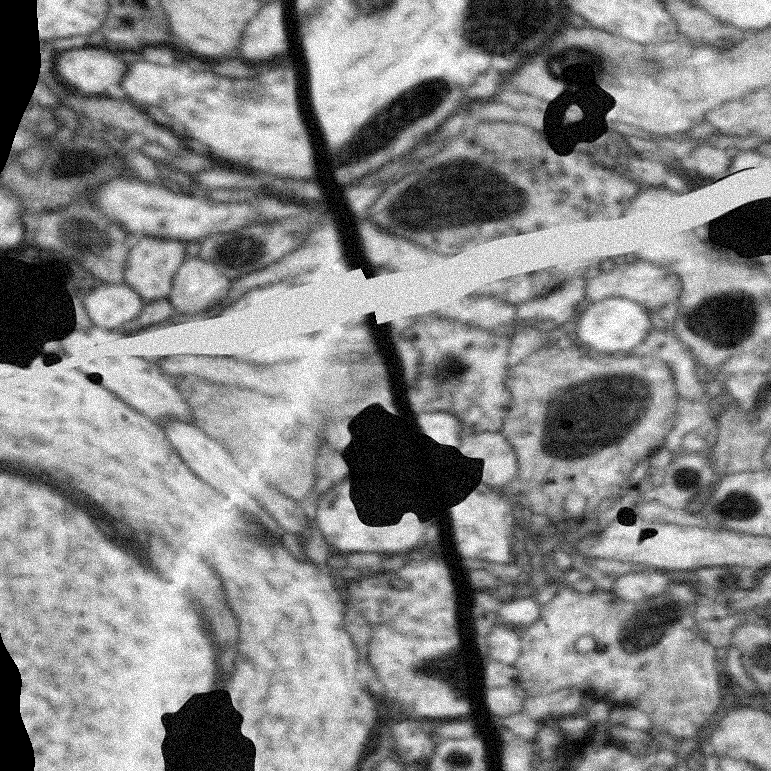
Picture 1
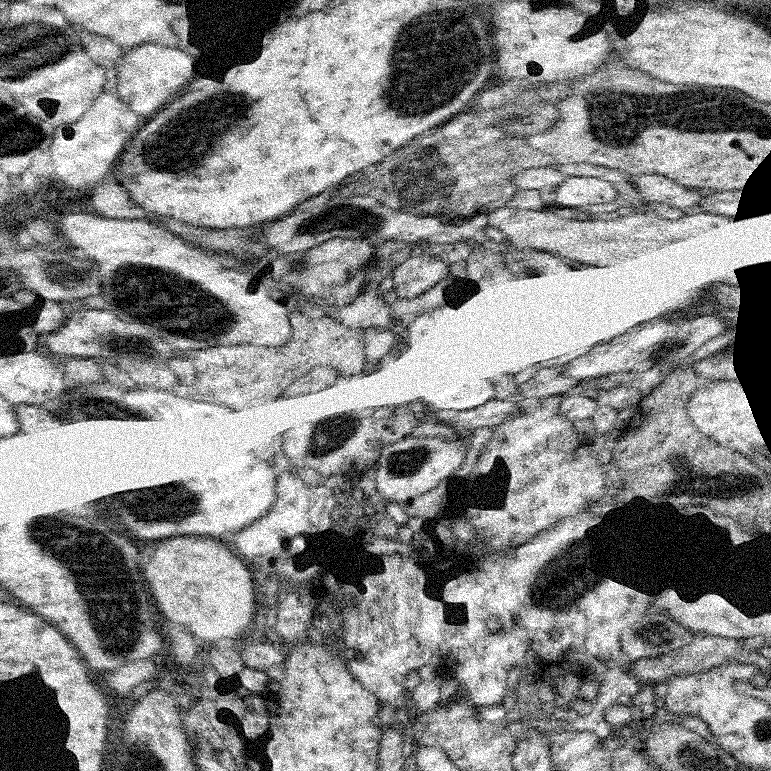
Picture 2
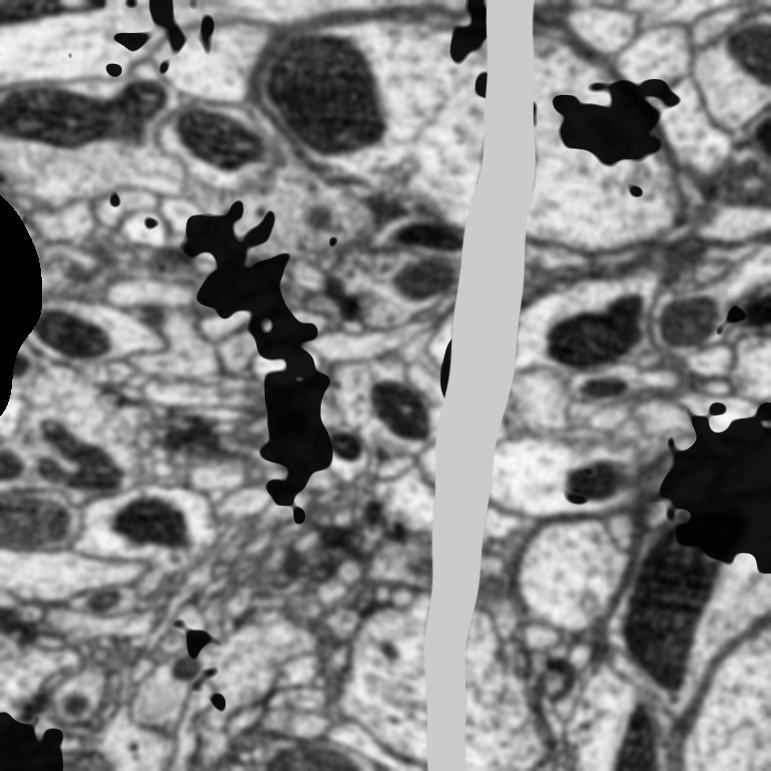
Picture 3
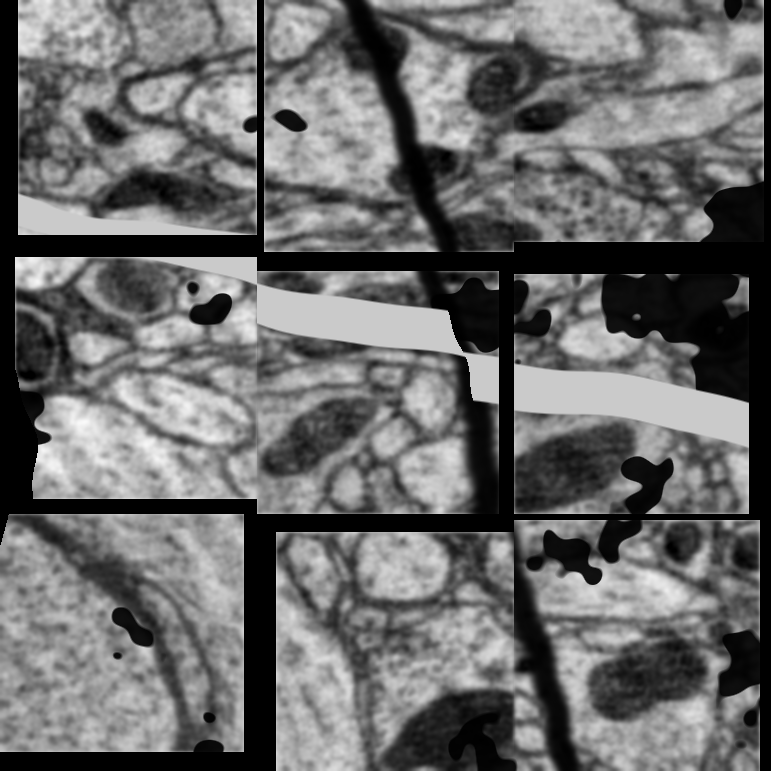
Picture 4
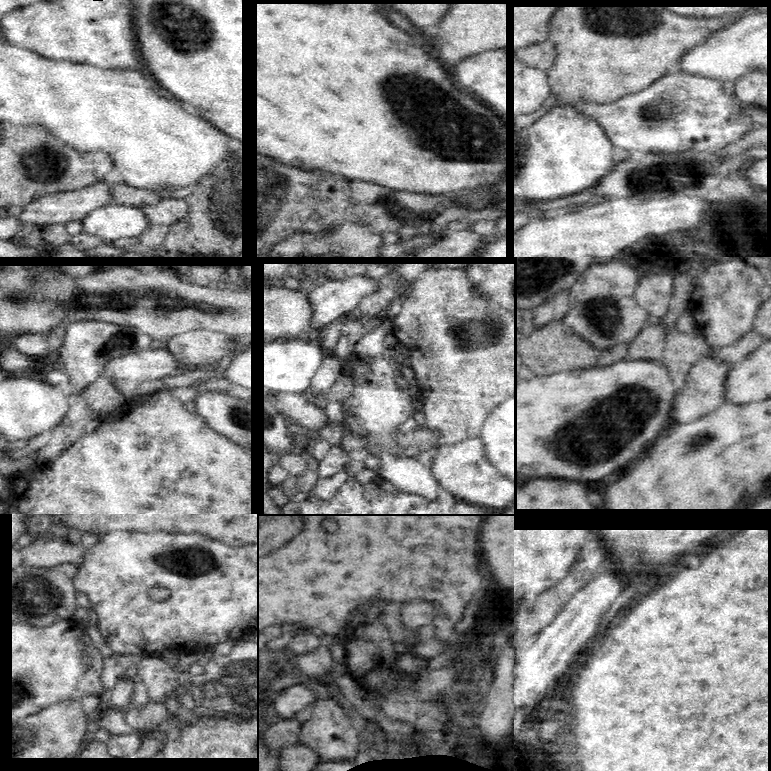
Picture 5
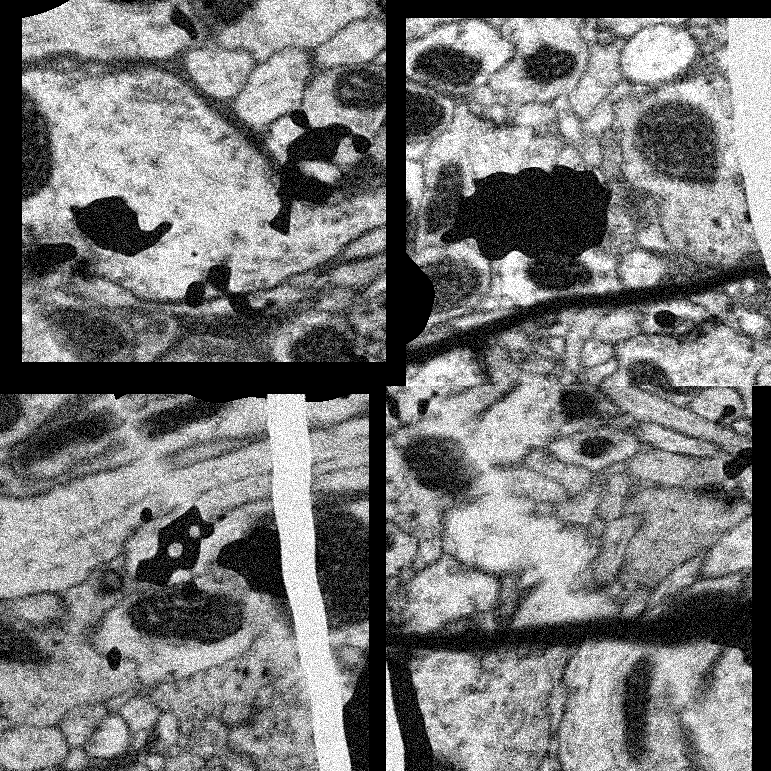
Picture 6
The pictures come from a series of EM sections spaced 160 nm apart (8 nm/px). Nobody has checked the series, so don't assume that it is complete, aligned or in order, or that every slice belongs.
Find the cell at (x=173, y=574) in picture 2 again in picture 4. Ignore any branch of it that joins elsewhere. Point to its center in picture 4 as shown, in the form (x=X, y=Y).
(x=402, y=562)

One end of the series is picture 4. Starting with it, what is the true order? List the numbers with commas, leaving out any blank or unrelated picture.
4, 1, 6, 3, 2, 5

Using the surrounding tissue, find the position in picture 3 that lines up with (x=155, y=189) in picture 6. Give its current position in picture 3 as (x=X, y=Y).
(x=550, y=144)

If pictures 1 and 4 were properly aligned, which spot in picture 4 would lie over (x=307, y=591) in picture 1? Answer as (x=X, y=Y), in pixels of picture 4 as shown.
(x=325, y=668)

